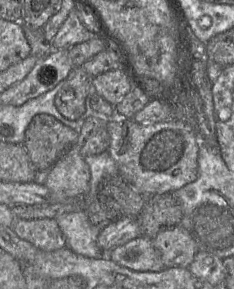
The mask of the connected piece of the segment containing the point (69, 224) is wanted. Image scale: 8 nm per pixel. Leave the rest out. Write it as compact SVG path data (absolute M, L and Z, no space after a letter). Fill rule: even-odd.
M85 210L61 215L56 221L70 250L89 258L106 255L97 245L101 229L90 222Z

